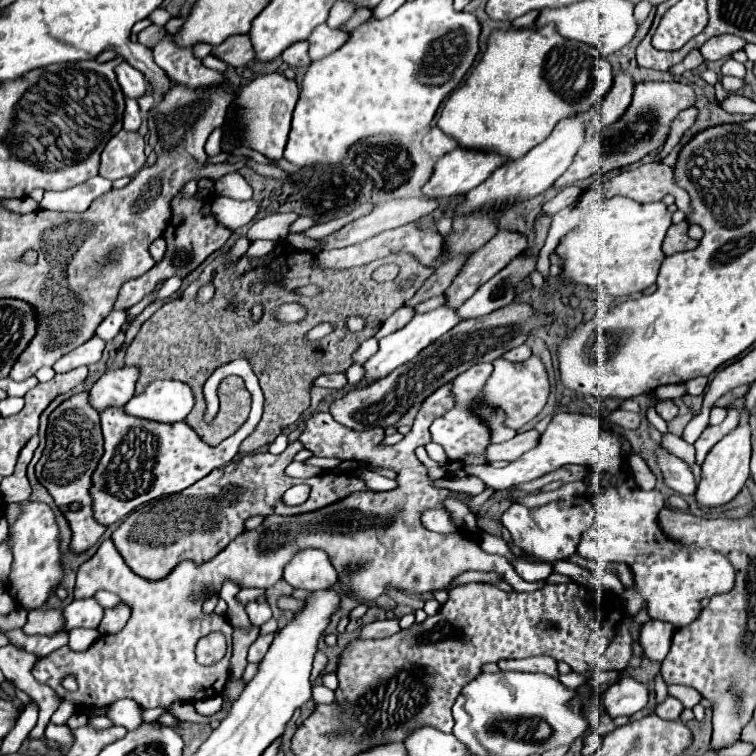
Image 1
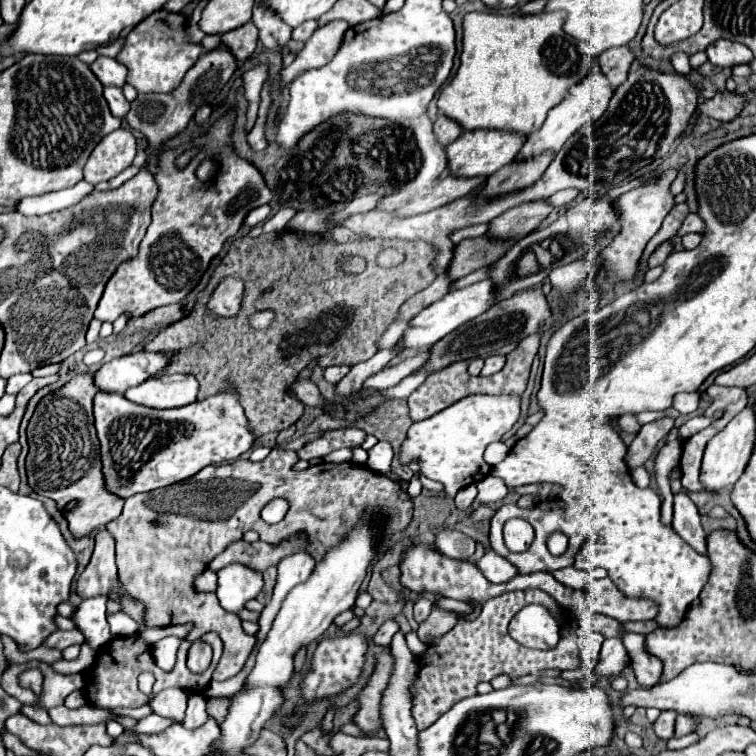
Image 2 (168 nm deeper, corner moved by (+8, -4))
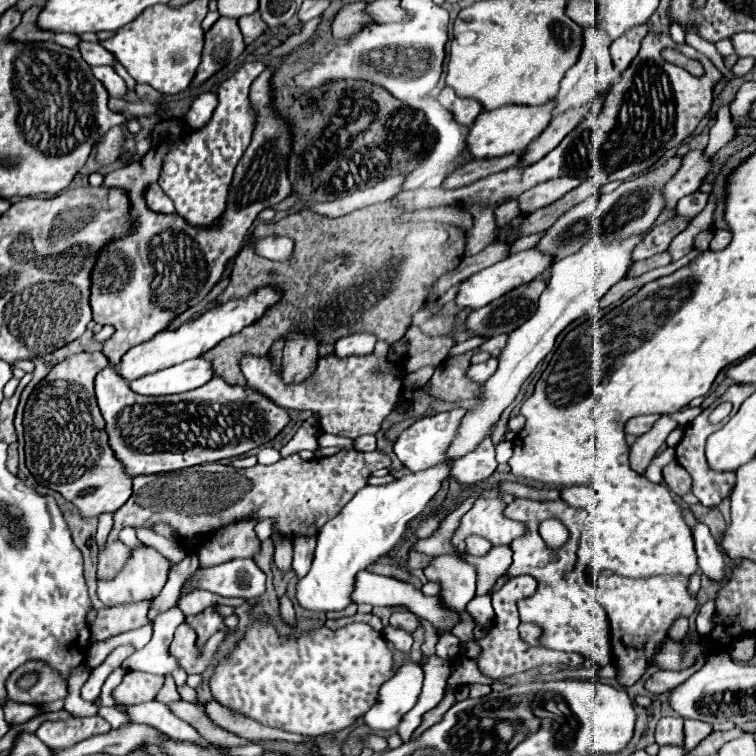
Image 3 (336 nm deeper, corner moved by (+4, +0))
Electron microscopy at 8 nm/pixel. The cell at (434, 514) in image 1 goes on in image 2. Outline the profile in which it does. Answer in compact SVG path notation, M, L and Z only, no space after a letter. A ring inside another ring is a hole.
M440 530L436 534L436 546L450 558L468 560L474 554L476 542L458 530Z

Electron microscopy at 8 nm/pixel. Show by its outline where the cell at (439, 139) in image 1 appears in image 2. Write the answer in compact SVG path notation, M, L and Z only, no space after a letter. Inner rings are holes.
M442 114L434 122L434 136L436 136L436 142L442 144L442 146L452 144L460 136L460 132L462 132L462 128L454 120L450 120L450 118L442 116Z

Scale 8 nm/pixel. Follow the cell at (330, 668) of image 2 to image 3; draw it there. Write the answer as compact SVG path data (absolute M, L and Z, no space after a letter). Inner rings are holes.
M260 616L248 626L244 638L230 650L228 658L214 668L208 684L212 698L234 714L248 716L264 726L286 732L320 736L344 730L354 724L356 718L366 714L372 708L372 702L376 702L380 686L394 674L394 658L384 636L372 630L368 624L356 622L338 630L320 626L294 640L290 636L280 636L270 624L268 616Z

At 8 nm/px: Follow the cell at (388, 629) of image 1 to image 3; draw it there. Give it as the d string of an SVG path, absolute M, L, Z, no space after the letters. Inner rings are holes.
M394 612L390 616L390 624L396 628L404 628L408 632L414 632L420 626L420 620L412 612Z

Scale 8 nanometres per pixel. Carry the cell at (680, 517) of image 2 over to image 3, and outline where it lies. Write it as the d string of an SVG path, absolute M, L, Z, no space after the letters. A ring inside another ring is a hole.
M696 524L694 530L694 542L696 542L696 556L698 556L698 566L702 574L706 574L712 582L722 582L726 576L726 560L724 554L718 548L718 542L712 538L708 526Z

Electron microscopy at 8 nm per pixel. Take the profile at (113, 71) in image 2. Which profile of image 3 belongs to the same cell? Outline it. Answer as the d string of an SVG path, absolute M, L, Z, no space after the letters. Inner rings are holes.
M82 40L82 42L78 44L78 50L80 50L82 58L84 58L90 66L102 66L102 64L112 66L112 64L116 62L114 56L100 46L100 42L84 42L84 40Z

